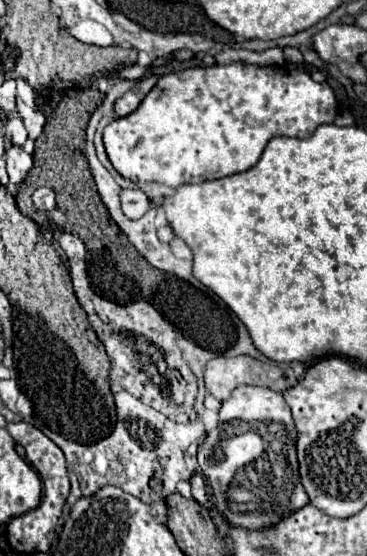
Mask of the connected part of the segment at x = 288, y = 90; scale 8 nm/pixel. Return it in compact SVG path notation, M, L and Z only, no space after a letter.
M244 62L196 66L182 72L160 76L142 104L128 116L110 122L104 128L104 148L112 166L126 180L156 180L166 186L200 184L250 170L262 156L262 150L274 136L310 138L320 124L334 122L338 102L328 82L314 82L302 68L278 70L272 66L254 66Z

